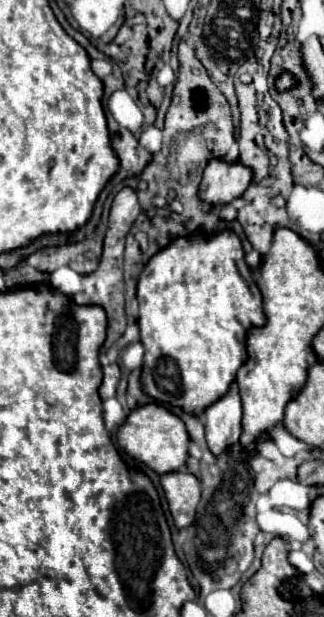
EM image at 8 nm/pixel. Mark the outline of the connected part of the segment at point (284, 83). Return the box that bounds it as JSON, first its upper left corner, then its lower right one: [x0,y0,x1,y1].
[275,71,297,93]

